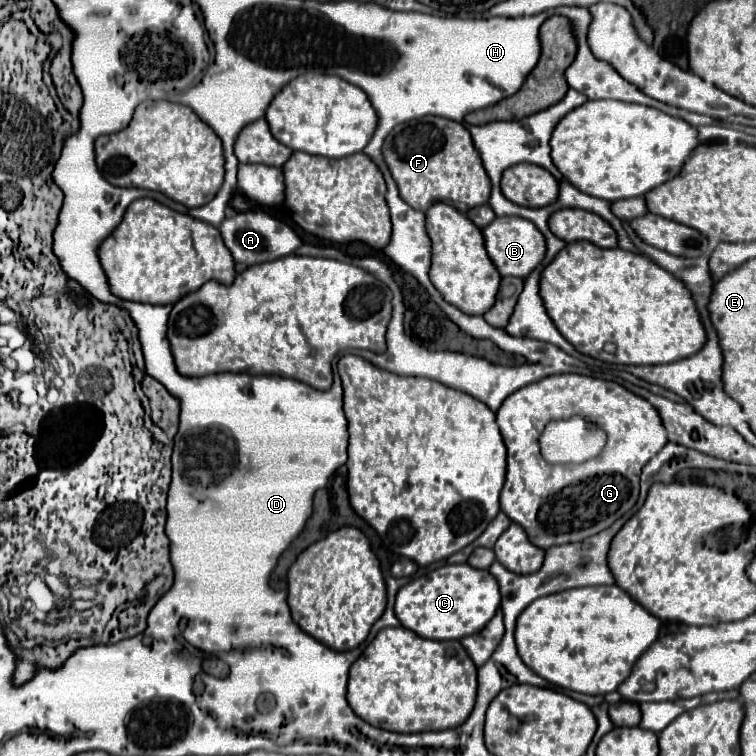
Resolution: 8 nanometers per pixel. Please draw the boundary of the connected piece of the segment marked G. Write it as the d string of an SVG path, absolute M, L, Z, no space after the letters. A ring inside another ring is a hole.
M555 374L539 382L527 384L525 388L519 388L517 392L513 392L513 396L505 398L501 408L497 410L497 424L501 428L503 442L507 446L507 478L499 500L501 512L505 512L511 522L519 524L527 532L531 544L543 550L557 544L581 542L589 536L595 536L601 530L609 528L625 512L629 512L639 496L641 468L667 444L663 422L657 410L647 400L631 394L629 390L625 390L615 382L607 382L591 376L579 376L579 374Z

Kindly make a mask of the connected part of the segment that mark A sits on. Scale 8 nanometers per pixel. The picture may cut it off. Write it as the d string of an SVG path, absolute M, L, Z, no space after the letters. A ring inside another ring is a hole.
M247 210L247 212L239 212L227 220L223 220L219 224L219 232L221 238L225 242L225 246L229 248L233 260L243 262L247 266L251 264L261 264L261 262L269 262L269 260L277 260L281 256L293 254L299 246L301 240L299 236L293 232L291 226L287 226L285 222L269 216L263 210Z

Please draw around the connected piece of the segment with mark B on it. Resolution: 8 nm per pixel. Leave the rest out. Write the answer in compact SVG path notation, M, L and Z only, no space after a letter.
M495 218L489 226L483 230L485 248L491 258L491 262L497 266L501 276L519 276L525 278L543 258L545 258L545 238L543 234L525 218Z

